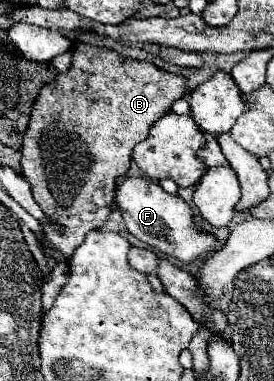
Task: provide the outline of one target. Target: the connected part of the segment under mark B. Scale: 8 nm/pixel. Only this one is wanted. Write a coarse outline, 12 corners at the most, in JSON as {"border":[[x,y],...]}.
{"border":[[75,42],[21,146],[49,246],[113,212],[185,76]]}

